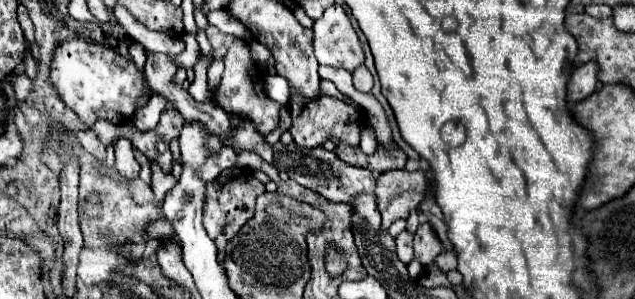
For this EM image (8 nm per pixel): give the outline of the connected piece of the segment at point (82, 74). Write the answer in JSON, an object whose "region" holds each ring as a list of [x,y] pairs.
{"region":[[[68,39],[58,45],[58,51],[54,55],[54,63],[50,67],[50,79],[60,95],[60,99],[90,127],[96,119],[108,119],[112,123],[122,123],[124,119],[132,119],[138,109],[138,99],[148,91],[144,85],[142,71],[134,65],[134,61],[126,59],[118,51],[114,51],[108,45],[92,43],[86,39]]]}

